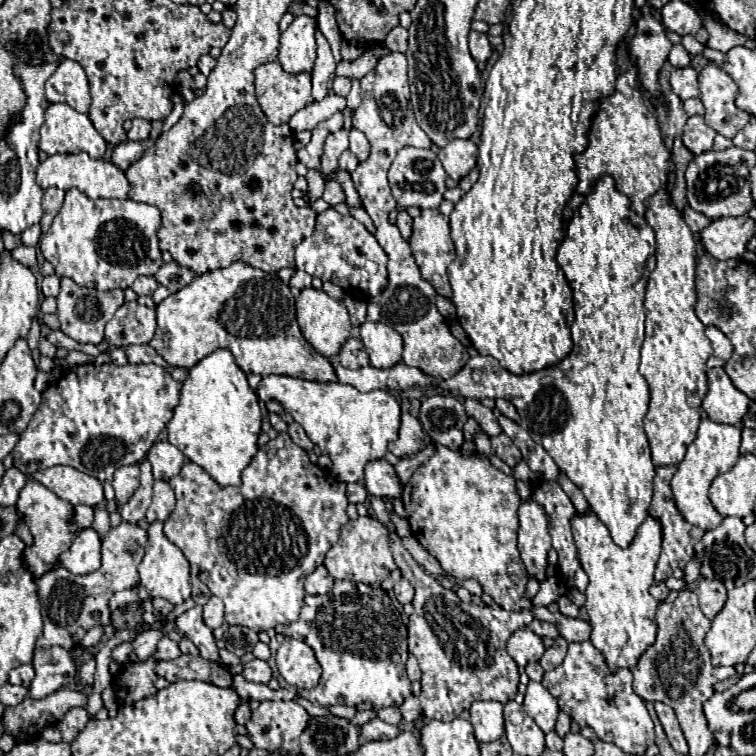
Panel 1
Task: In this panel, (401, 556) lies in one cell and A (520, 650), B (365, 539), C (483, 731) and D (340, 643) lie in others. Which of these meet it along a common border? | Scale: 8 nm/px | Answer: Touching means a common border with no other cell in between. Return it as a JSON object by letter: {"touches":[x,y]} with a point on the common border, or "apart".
{"A":{"touches":[507,642]},"B":{"touches":[391,550]},"C":{"touches":[486,700]},"D":{"touches":[406,639]}}

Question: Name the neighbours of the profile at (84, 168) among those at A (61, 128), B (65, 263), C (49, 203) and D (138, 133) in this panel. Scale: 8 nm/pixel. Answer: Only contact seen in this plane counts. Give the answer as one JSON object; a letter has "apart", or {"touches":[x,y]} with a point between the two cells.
{"A":{"touches":[78,153]},"B":{"touches":[91,198]},"C":{"touches":[55,187]},"D":"apart"}

